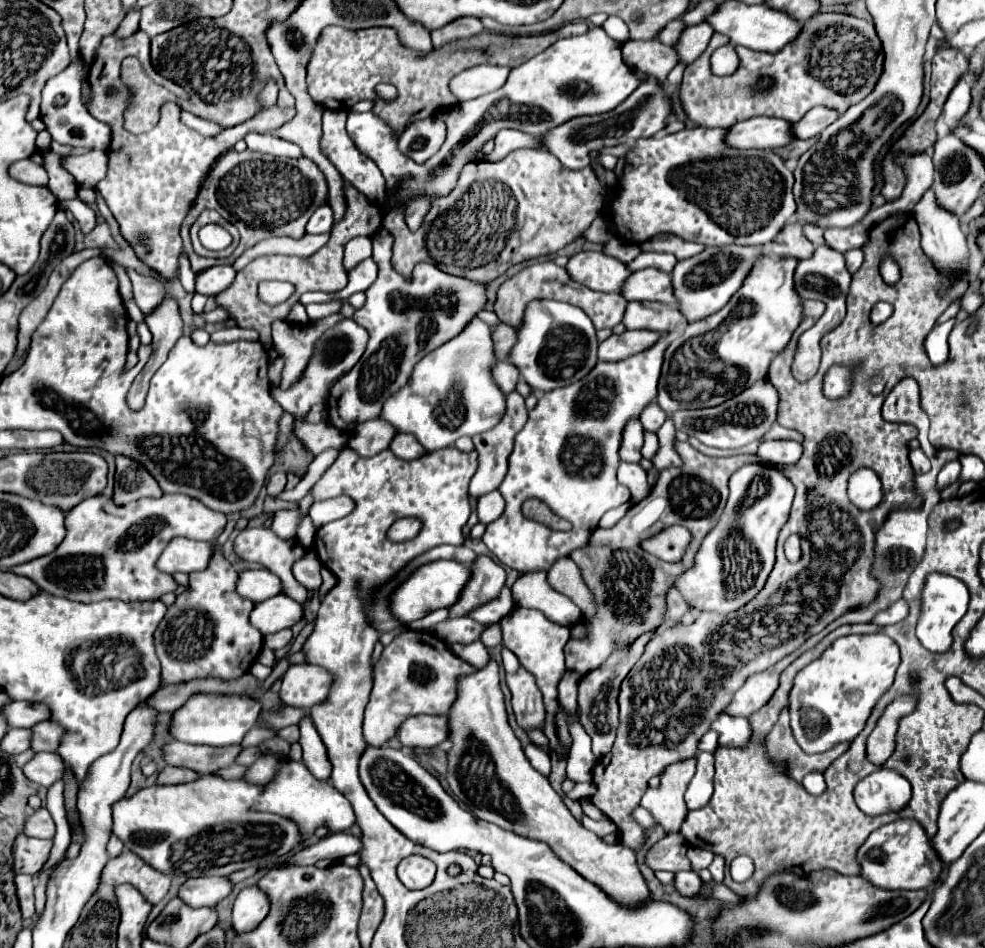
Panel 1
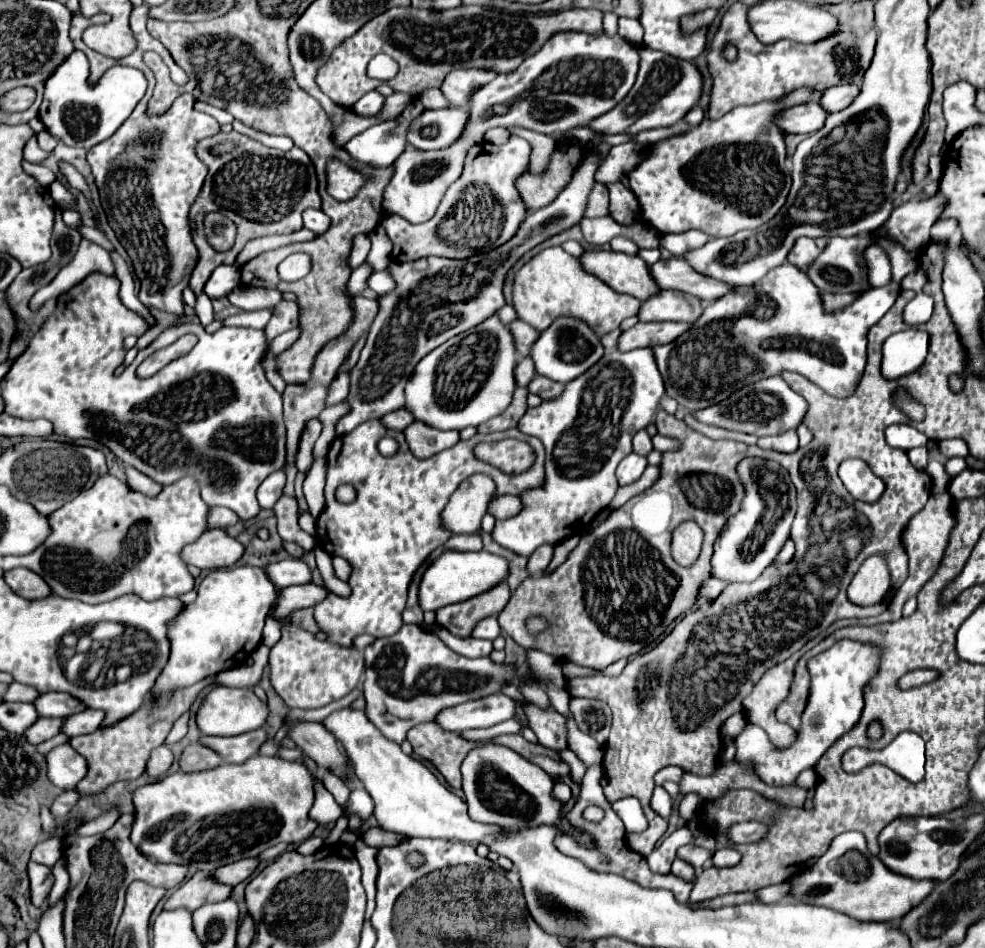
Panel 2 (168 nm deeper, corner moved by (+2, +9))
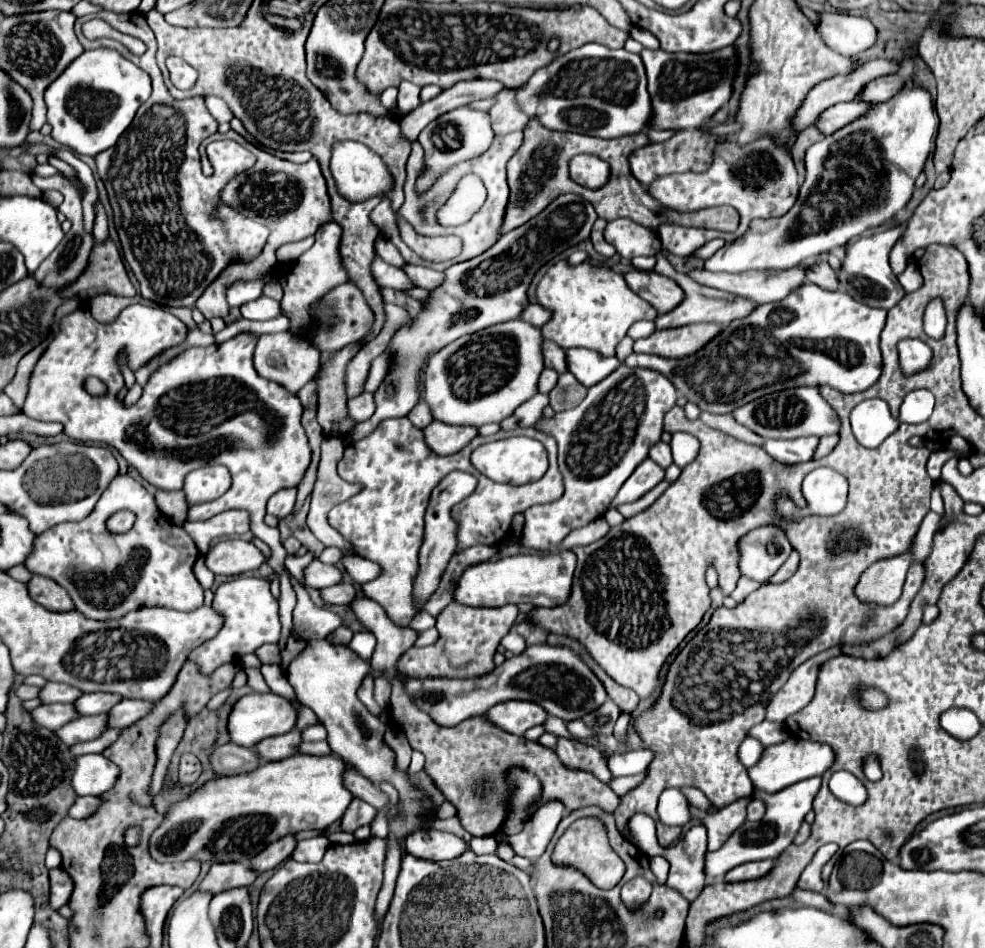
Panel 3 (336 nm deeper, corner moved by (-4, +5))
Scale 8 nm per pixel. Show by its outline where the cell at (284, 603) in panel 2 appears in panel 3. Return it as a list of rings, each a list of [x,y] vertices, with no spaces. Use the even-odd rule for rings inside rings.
[[[335,584],[321,590],[321,598],[327,604],[349,604],[355,598],[353,584]]]

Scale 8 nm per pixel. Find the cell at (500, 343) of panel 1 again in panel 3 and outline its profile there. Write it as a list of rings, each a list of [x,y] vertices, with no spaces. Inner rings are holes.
[[[543,340],[543,356],[545,356],[545,366],[547,368],[553,368],[555,372],[563,374],[567,372],[567,366],[565,366],[565,350],[557,344],[553,344],[551,340]]]

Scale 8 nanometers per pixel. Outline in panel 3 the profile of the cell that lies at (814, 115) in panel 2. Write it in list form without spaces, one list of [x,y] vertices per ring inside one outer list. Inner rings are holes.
[[[843,102],[843,104],[835,104],[833,108],[827,108],[825,112],[821,112],[821,116],[815,120],[815,126],[819,132],[833,134],[837,128],[843,128],[845,124],[853,122],[855,118],[863,116],[869,110],[869,104],[865,102]]]

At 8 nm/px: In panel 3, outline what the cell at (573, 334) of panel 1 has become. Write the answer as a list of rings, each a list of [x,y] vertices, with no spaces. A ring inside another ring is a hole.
[[[567,348],[565,354],[567,354],[569,372],[585,388],[597,384],[597,380],[603,380],[619,366],[619,360],[615,356],[605,358],[599,352],[593,352],[591,348]]]

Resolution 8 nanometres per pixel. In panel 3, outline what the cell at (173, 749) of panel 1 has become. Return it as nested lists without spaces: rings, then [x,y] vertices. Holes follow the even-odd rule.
[[[291,730],[281,736],[273,736],[269,740],[261,740],[261,744],[253,746],[253,752],[261,756],[261,762],[271,762],[271,760],[283,760],[293,754],[297,754],[297,748],[301,744],[301,732]]]

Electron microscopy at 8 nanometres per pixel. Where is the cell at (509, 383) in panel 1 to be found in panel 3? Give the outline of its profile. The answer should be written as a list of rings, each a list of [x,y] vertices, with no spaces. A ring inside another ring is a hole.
[[[543,368],[543,372],[541,372],[541,376],[539,376],[539,392],[543,392],[543,394],[547,394],[553,386],[555,386],[555,382],[557,382],[557,372],[553,372],[551,368]]]

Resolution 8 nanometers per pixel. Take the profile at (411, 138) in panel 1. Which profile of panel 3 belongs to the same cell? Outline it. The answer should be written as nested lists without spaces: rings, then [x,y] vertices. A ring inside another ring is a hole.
[[[463,106],[463,108],[451,110],[443,116],[439,116],[437,120],[433,120],[429,126],[423,128],[423,132],[419,136],[419,142],[425,150],[427,172],[423,178],[417,180],[417,192],[425,192],[435,182],[435,178],[443,170],[447,170],[449,166],[483,154],[491,146],[493,138],[495,138],[495,134],[491,130],[491,122],[489,122],[487,112],[479,112],[479,110],[471,110],[471,108]]]

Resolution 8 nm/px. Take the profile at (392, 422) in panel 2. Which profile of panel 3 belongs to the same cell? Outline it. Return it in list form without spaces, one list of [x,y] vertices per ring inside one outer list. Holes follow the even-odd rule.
[[[423,400],[413,408],[413,412],[409,412],[409,416],[407,416],[407,418],[415,424],[415,428],[425,428],[427,424],[431,424],[431,422],[433,422],[431,410],[429,410],[429,406],[427,406]]]

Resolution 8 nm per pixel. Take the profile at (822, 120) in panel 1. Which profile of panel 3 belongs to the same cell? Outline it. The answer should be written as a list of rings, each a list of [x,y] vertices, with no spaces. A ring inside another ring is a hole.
[[[887,74],[887,76],[879,76],[875,80],[871,80],[869,84],[865,84],[865,88],[859,92],[857,100],[865,102],[865,104],[879,104],[889,100],[895,92],[899,92],[899,88],[905,84],[905,78],[899,74]]]

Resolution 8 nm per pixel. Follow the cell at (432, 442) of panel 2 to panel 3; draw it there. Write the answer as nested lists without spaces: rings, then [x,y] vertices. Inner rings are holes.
[[[435,420],[423,430],[423,434],[425,434],[425,444],[429,444],[429,450],[445,456],[445,454],[453,454],[465,448],[477,436],[477,428],[449,426]]]

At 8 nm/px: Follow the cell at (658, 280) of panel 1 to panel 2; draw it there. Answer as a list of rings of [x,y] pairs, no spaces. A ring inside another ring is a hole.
[[[669,258],[669,260],[659,260],[651,266],[651,274],[655,282],[667,290],[681,290],[693,296],[699,296],[705,304],[725,296],[727,292],[735,290],[735,286],[719,282],[715,278],[709,278],[705,274],[699,274],[693,270],[685,258]]]

